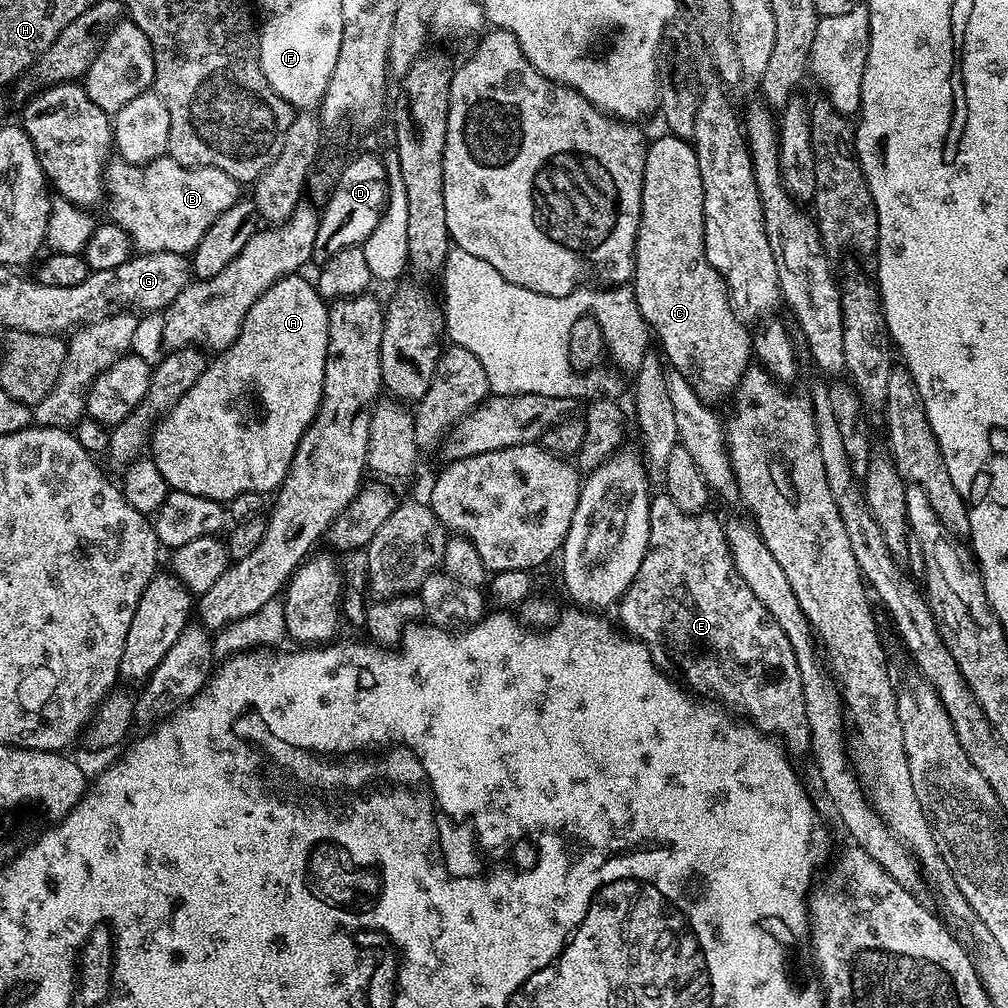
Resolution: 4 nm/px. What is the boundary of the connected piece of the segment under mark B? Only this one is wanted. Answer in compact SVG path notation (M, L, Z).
M169 155L159 156L157 160L151 160L149 164L127 164L124 159L112 158L108 161L108 167L104 169L104 182L107 193L110 195L110 204L112 200L112 216L111 223L117 224L122 230L128 232L129 238L132 240L135 251L143 254L146 252L182 252L190 254L202 242L202 234L206 234L206 230L210 230L210 226L217 220L226 210L230 210L236 205L236 201L241 199L241 185L234 178L230 178L230 174L226 174L217 168L187 168L178 162L174 162Z

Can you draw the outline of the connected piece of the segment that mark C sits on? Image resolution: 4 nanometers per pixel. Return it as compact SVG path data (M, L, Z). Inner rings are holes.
M663 134L656 141L647 145L648 153L646 154L646 166L644 167L644 181L642 182L642 206L640 207L640 225L638 226L638 234L636 235L636 261L634 262L634 270L632 271L632 279L630 287L636 295L638 310L641 311L642 318L648 324L649 329L660 339L660 344L664 347L664 352L668 355L667 363L673 369L681 372L686 370L686 362L698 360L698 356L704 352L706 356L720 356L722 352L728 352L728 342L736 342L736 327L741 324L736 317L736 313L732 311L732 303L728 300L728 287L725 286L724 280L718 274L718 270L714 270L714 266L710 266L710 262L706 258L706 250L704 249L704 187L702 186L702 174L698 170L698 158L696 157L695 147L689 141L679 140L671 134Z

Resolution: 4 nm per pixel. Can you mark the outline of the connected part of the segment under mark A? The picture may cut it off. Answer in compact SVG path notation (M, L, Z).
M293 274L283 276L246 314L246 318L240 327L238 338L229 348L223 352L213 355L208 361L208 369L182 394L182 398L168 412L168 415L156 425L150 437L150 458L162 470L162 478L166 478L169 489L185 492L186 494L198 494L202 498L227 502L233 500L238 494L247 492L262 492L272 494L279 489L284 482L284 476L288 473L290 462L294 458L294 450L302 438L302 434L312 424L316 411L320 405L320 399L324 393L324 363L328 353L328 309L323 296L316 290L315 283L311 279L303 280L303 275Z

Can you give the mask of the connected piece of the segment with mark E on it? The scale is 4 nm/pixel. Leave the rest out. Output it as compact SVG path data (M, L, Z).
M664 502L661 508L657 507L655 509L653 518L650 521L648 553L644 555L642 566L638 566L638 574L632 579L632 585L624 591L623 596L621 596L618 601L620 620L624 623L624 625L622 625L623 631L631 636L633 640L640 641L640 643L648 648L648 653L652 655L653 664L655 664L660 671L675 674L689 689L695 690L697 693L708 694L704 692L713 692L713 694L717 696L713 697L715 697L725 709L739 714L747 723L751 724L753 728L759 728L761 732L767 732L768 735L779 738L789 753L807 753L812 746L810 742L810 726L806 718L804 683L802 682L802 674L798 670L798 662L794 658L794 650L788 645L788 639L782 629L775 626L760 628L760 620L756 615L761 615L762 609L760 605L753 600L752 591L746 586L746 582L742 582L742 578L734 566L723 531L716 529L715 532L715 530L712 529L711 522L703 520L704 518L705 517L700 514L688 515L684 512L680 512L679 509L673 507L672 504L668 502Z

